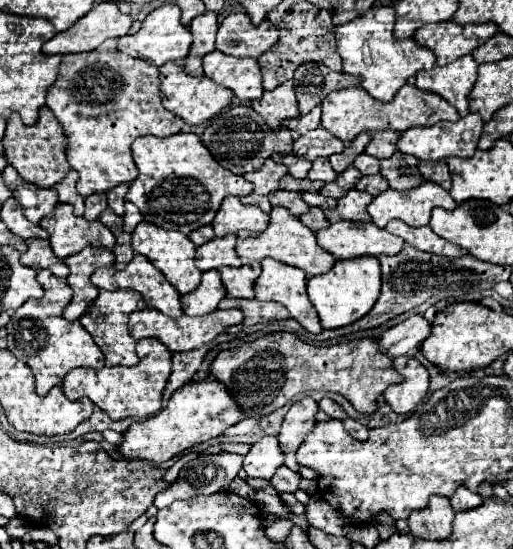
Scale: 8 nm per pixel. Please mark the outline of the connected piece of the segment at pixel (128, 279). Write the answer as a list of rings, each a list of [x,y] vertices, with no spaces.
[[[135,255],[123,271],[117,271],[113,267],[97,269],[91,281],[95,287],[107,291],[135,289],[143,295],[147,307],[159,309],[171,319],[179,319],[183,315],[177,289],[173,289],[173,285],[165,281],[165,275],[149,259],[141,255]]]

